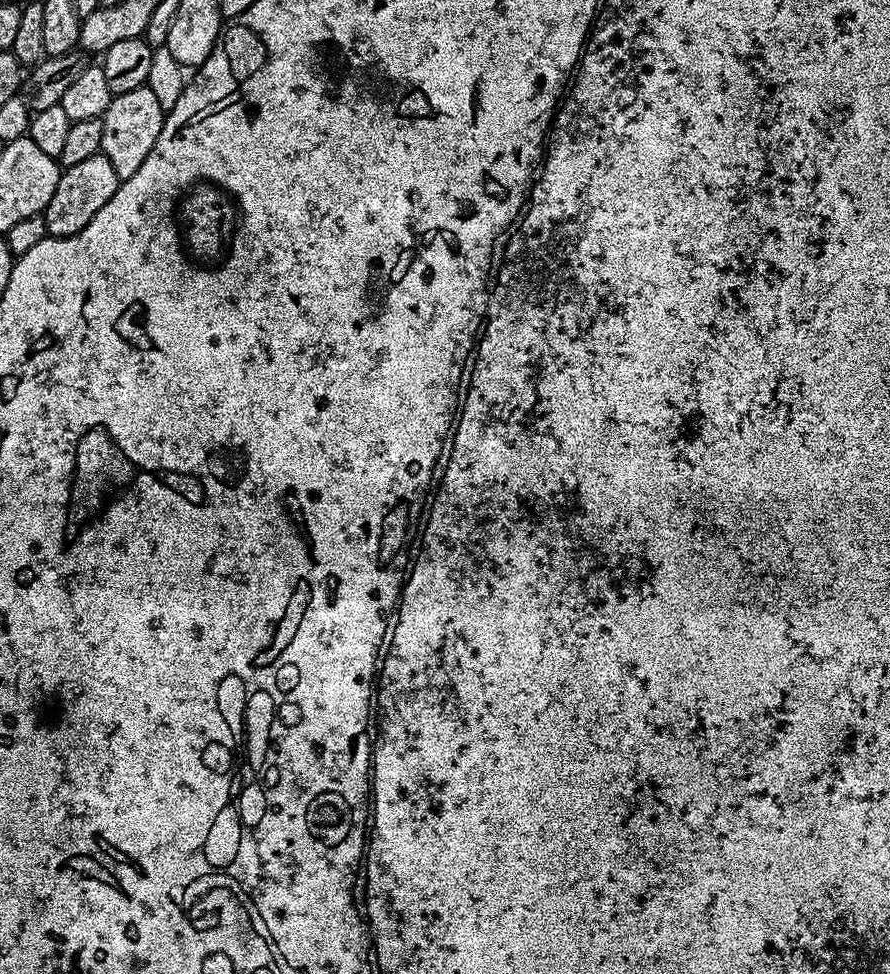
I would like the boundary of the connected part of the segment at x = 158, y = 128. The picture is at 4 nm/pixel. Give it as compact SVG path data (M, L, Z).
M149 88L126 90L126 94L113 96L110 106L102 117L102 146L100 152L110 158L110 166L126 181L146 162L146 154L154 150L158 134L162 134L165 110L158 104L157 95Z

